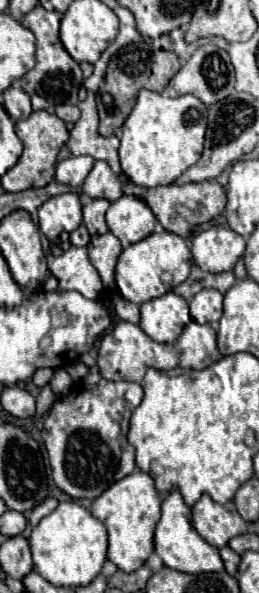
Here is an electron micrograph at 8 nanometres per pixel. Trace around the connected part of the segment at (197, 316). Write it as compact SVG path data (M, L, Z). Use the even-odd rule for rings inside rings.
M202 289L190 301L190 315L196 323L216 325L222 317L222 293L216 289Z

